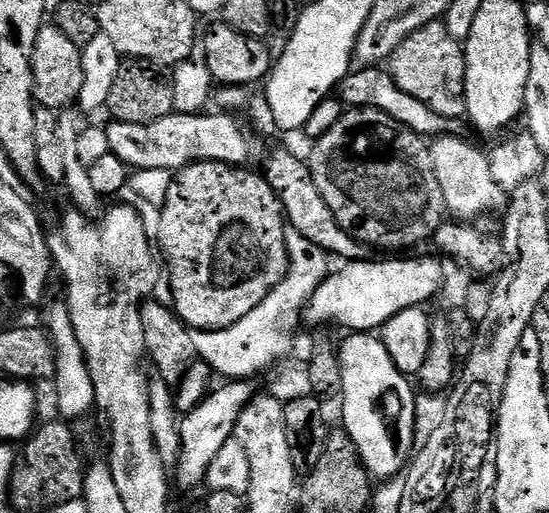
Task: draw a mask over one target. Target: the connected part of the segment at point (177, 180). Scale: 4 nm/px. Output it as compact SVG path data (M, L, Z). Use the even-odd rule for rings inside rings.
M200 161L197 165L188 165L173 176L170 191L166 195L160 210L161 229L158 238L158 249L164 252L164 261L168 264L166 273L172 278L174 297L176 299L175 312L183 319L184 324L191 330L215 330L230 327L238 323L258 307L260 303L271 295L280 283L284 281L288 269L287 237L289 230L286 228L284 208L278 195L270 187L267 176L251 173L251 168L223 165L217 161Z

